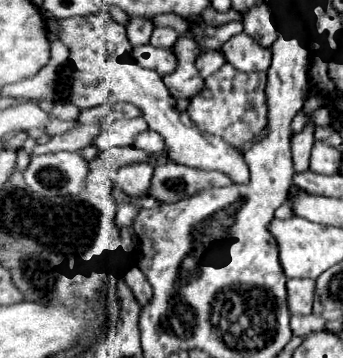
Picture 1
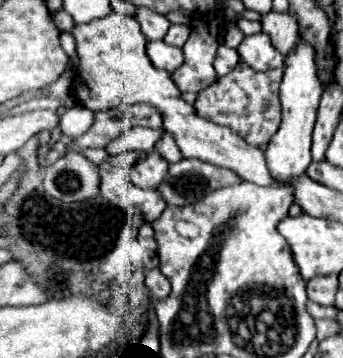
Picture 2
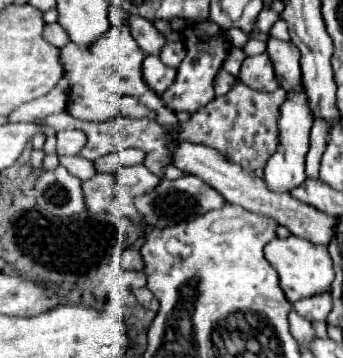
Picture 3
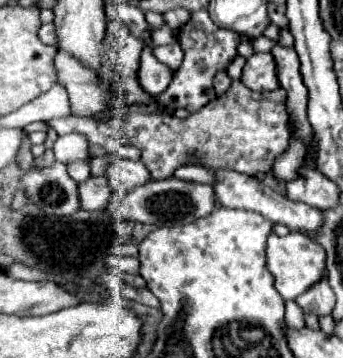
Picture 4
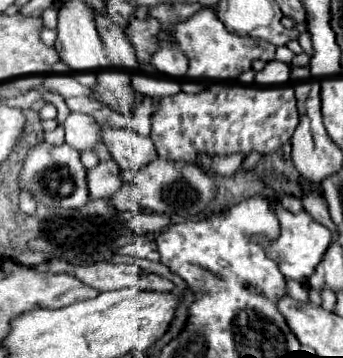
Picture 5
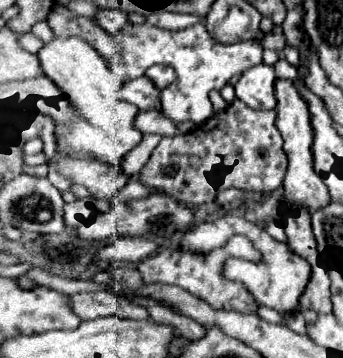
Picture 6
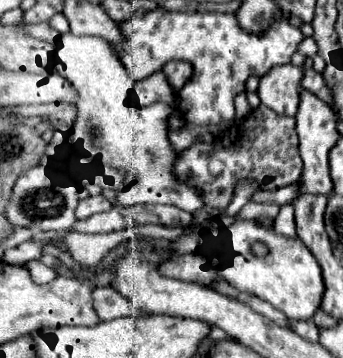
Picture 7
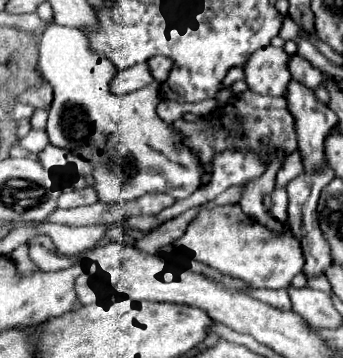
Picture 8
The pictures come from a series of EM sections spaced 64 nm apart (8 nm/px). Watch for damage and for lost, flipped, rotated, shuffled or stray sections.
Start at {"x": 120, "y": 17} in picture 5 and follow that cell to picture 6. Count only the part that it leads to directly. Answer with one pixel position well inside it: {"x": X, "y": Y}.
{"x": 113, "y": 20}

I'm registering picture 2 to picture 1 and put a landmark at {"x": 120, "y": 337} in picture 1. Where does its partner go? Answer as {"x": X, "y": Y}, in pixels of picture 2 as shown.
{"x": 138, "y": 335}

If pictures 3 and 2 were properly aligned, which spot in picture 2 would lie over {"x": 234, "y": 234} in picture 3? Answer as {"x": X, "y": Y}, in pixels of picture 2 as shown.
{"x": 243, "y": 213}

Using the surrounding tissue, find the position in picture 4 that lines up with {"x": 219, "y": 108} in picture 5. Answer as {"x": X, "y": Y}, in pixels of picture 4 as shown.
{"x": 211, "y": 132}

